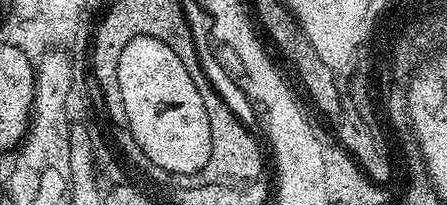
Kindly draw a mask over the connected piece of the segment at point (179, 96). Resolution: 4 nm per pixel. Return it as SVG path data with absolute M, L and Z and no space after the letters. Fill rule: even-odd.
M144 35L129 41L117 62L115 85L121 93L128 127L153 165L180 177L203 168L210 153L209 113L205 113L201 93L181 65L181 57L169 45Z

